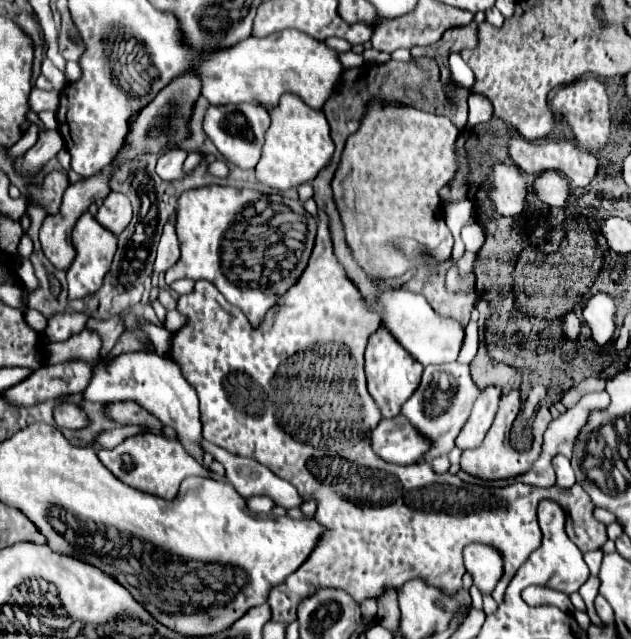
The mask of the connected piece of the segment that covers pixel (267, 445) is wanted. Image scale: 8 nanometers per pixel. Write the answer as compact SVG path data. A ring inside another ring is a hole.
M318 214L316 244L306 272L302 272L298 284L294 284L286 296L278 298L274 312L266 312L258 328L252 328L250 320L226 302L214 284L198 280L190 294L178 298L176 310L186 318L186 324L174 332L168 352L200 398L204 440L232 454L258 460L276 476L288 480L304 500L318 502L314 518L326 528L326 536L318 540L318 548L314 548L308 560L286 578L286 582L270 590L268 604L272 622L294 622L300 600L312 596L320 588L340 588L356 602L362 602L370 596L378 598L388 586L400 588L408 580L422 578L444 592L456 592L462 580L462 548L470 542L494 544L502 552L504 576L492 594L492 598L502 604L510 580L530 552L540 546L542 530L536 520L536 508L540 500L546 498L560 502L566 512L566 534L582 552L602 548L608 540L606 526L592 516L594 504L580 484L574 484L574 488L568 490L558 486L534 488L526 484L486 488L464 484L458 476L438 476L428 462L396 466L374 456L370 432L378 426L382 416L366 390L364 348L368 336L380 328L380 316L368 312L362 304L360 290L348 280L332 252L326 214ZM458 512L476 512L476 524L444 524L444 514Z

